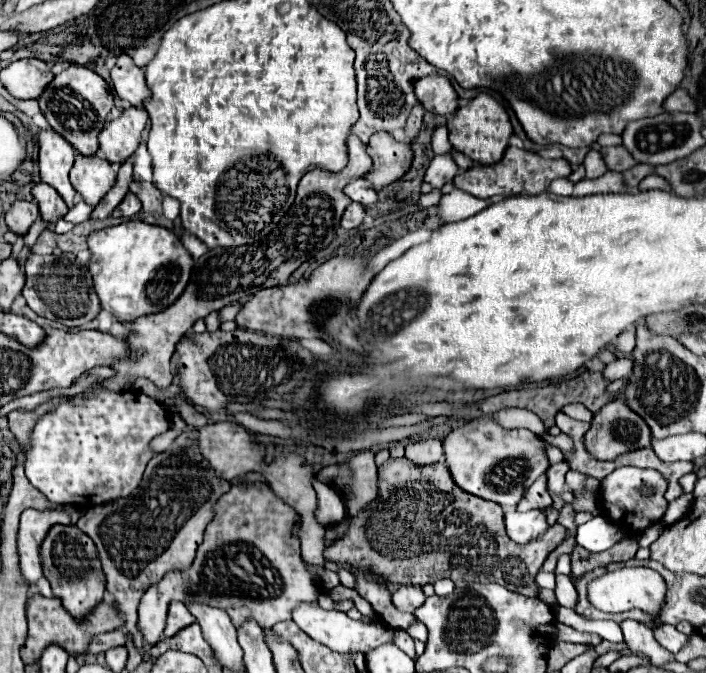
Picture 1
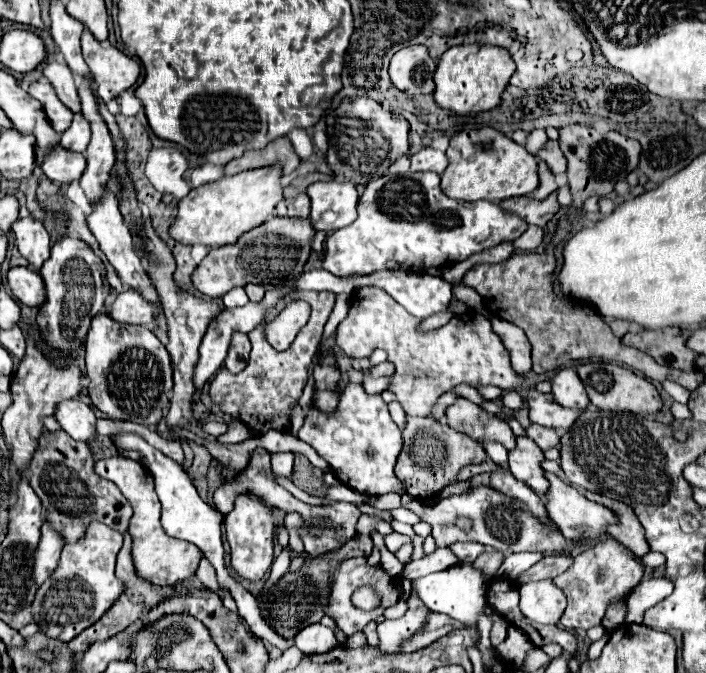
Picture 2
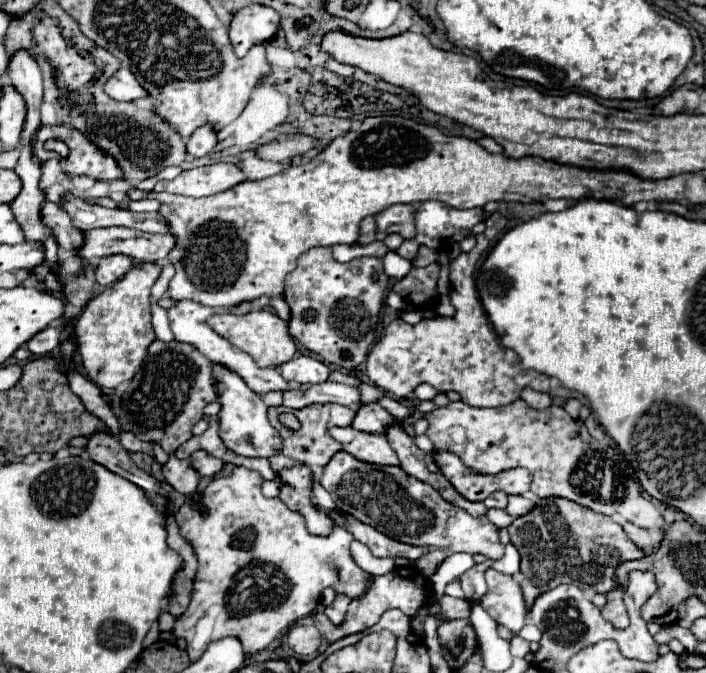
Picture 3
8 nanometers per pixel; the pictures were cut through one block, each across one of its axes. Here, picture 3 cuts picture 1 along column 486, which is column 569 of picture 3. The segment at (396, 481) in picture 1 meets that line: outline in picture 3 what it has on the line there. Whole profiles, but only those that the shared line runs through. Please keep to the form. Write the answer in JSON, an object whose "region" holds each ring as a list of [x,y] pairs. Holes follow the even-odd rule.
{"region":[[[544,498],[532,514],[516,518],[508,526],[508,534],[520,552],[520,572],[524,574],[522,594],[528,612],[534,598],[558,584],[578,584],[598,594],[606,594],[614,588],[614,570],[626,560],[644,556],[620,524],[566,498]]]}

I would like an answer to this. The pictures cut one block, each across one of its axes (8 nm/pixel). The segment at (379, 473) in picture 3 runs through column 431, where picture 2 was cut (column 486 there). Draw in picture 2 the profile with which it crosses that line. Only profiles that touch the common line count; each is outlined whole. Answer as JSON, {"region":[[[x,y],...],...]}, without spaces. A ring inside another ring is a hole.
{"region":[[[478,486],[478,488],[470,488],[464,494],[452,494],[448,498],[442,498],[436,506],[426,508],[424,504],[418,504],[418,500],[412,500],[410,504],[406,504],[406,508],[414,510],[416,514],[422,516],[424,522],[432,524],[434,528],[434,542],[438,548],[450,546],[452,542],[478,542],[484,546],[492,546],[500,552],[522,552],[522,550],[538,550],[538,552],[564,552],[564,550],[572,550],[580,538],[568,540],[560,534],[560,530],[554,530],[552,526],[546,526],[544,522],[540,522],[528,508],[526,504],[494,490],[488,486]],[[458,516],[466,516],[472,520],[472,530],[464,532],[460,528],[456,528],[456,518]]]}

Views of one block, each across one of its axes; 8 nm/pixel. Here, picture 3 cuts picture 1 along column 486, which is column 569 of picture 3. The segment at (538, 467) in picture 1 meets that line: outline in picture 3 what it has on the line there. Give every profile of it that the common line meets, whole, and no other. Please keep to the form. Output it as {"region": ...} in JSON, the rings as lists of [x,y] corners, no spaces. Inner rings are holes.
{"region":[[[516,400],[496,408],[474,408],[464,402],[452,402],[428,412],[424,418],[428,420],[426,436],[434,446],[456,454],[464,466],[478,474],[526,468],[534,474],[532,492],[536,496],[568,498],[596,514],[618,514],[620,522],[632,522],[640,528],[664,528],[658,508],[642,496],[636,472],[624,454],[596,440],[584,442],[578,424],[560,406],[536,410],[524,400]]]}

